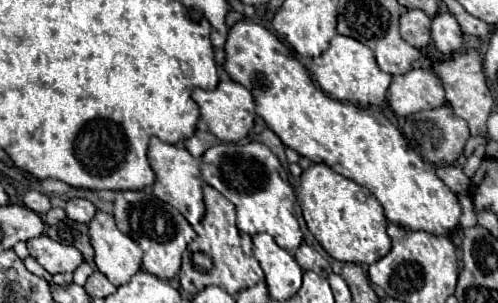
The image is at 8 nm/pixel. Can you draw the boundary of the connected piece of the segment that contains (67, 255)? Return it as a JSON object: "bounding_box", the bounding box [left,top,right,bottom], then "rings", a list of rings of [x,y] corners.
{"bounding_box":[28,234,84,274],"rings":[[[46,234],[32,238],[28,242],[28,252],[42,264],[50,274],[58,272],[74,272],[82,262],[84,256],[74,246],[64,246],[60,242],[54,242]]]}

